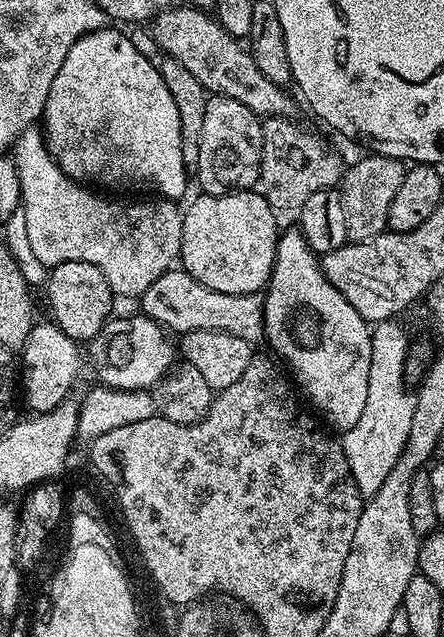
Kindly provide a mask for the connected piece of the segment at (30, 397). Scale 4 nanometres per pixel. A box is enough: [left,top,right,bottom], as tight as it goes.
[20,322,82,413]

